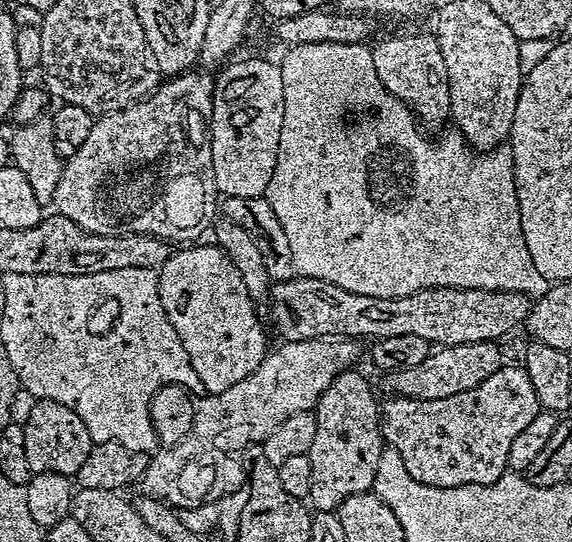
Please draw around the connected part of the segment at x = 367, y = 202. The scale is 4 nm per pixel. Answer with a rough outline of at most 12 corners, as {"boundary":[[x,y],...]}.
{"boundary":[[296,43],[265,198],[299,275],[542,293],[510,146]]}

